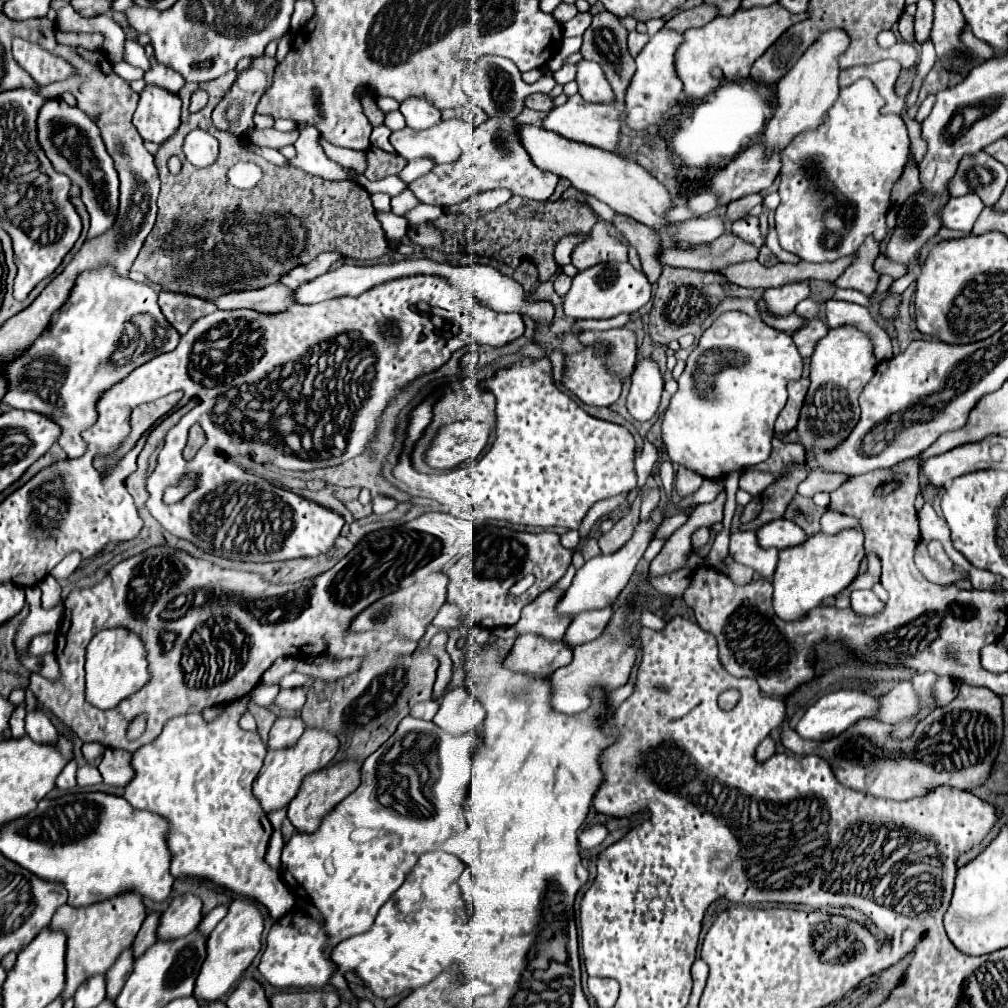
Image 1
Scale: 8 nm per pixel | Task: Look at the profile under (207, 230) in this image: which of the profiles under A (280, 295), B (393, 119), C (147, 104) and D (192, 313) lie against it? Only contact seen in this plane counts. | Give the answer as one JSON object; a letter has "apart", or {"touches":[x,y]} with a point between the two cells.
{"A":{"touches":[246,289]},"B":"apart","C":{"touches":[179,119]},"D":{"touches":[188,294]}}

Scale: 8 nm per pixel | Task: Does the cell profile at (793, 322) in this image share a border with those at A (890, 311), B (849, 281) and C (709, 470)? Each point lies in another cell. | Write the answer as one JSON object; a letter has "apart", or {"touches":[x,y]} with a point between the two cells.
{"A":"apart","B":"apart","C":{"touches":[773,327]}}

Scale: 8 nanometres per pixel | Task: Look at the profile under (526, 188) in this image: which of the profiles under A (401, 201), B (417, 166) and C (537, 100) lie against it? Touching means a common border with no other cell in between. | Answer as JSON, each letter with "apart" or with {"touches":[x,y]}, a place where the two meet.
{"A":{"touches":[413,194]},"B":{"touches":[421,175]},"C":{"touches":[532,93]}}

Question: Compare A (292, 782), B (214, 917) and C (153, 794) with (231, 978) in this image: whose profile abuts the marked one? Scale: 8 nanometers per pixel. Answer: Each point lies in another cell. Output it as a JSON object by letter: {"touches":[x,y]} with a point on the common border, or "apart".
{"A":"apart","B":{"touches":[222,919]},"C":{"touches":[246,897]}}

